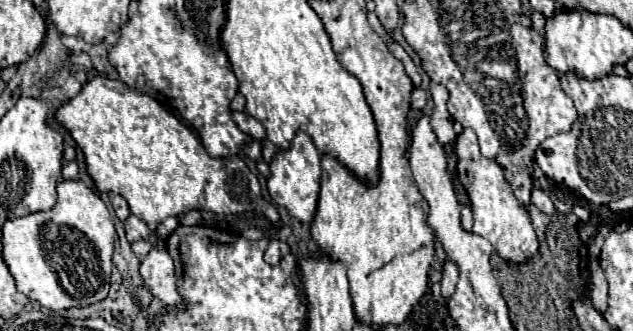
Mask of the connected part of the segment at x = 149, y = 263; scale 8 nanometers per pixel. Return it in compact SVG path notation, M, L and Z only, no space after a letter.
M95 75L87 79L85 85L81 85L79 95L63 103L55 119L71 133L77 147L83 151L87 173L93 179L99 193L119 193L127 203L133 215L143 219L149 225L151 231L151 253L141 261L139 275L143 279L143 285L159 297L167 306L187 306L187 303L179 295L176 286L175 266L173 259L167 252L160 252L157 248L160 237L157 236L157 226L163 219L171 215L181 215L189 209L207 209L213 213L243 213L243 211L257 211L263 213L267 219L277 221L277 213L271 213L271 205L261 197L261 187L257 177L249 171L245 161L241 157L227 157L227 159L213 159L203 149L199 137L189 129L181 119L177 119L173 113L169 113L159 101L153 97L139 93L125 85L119 79L109 79L107 75Z

